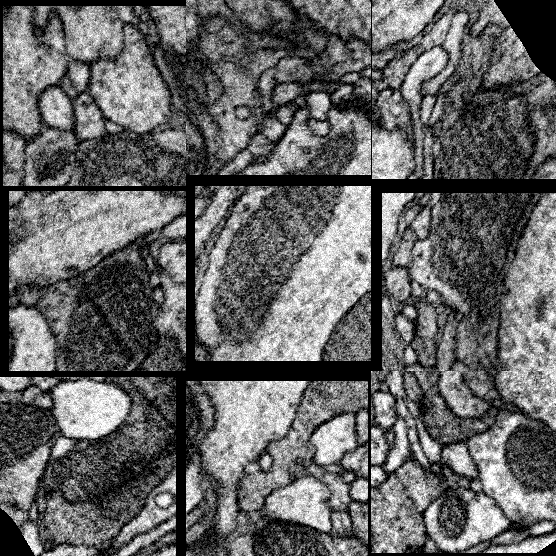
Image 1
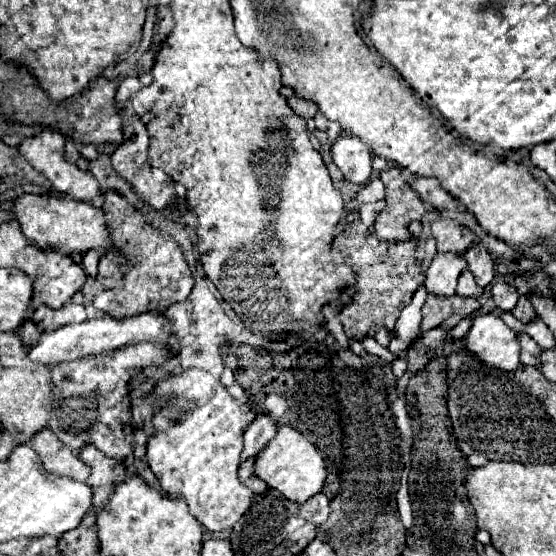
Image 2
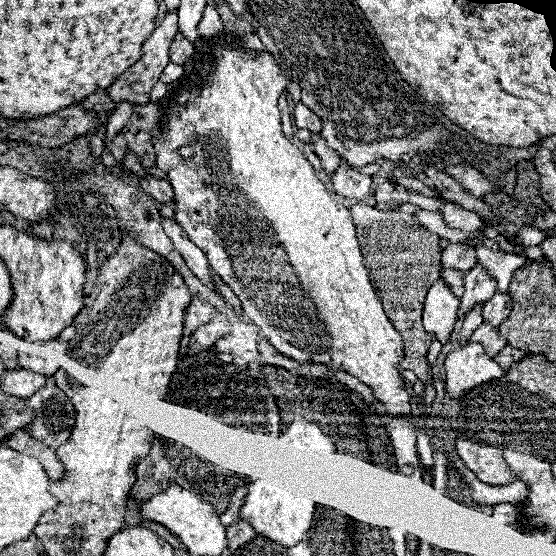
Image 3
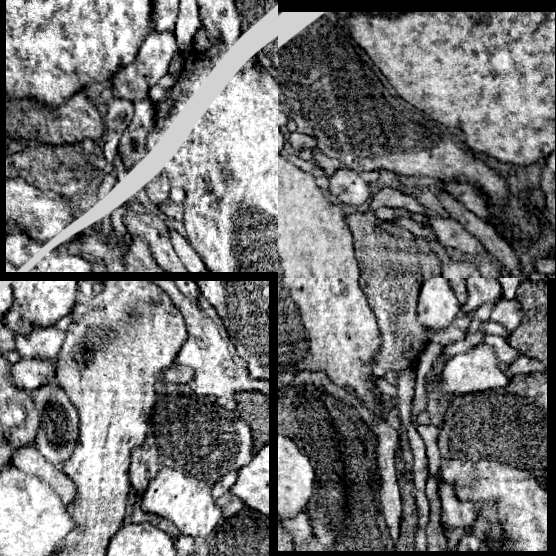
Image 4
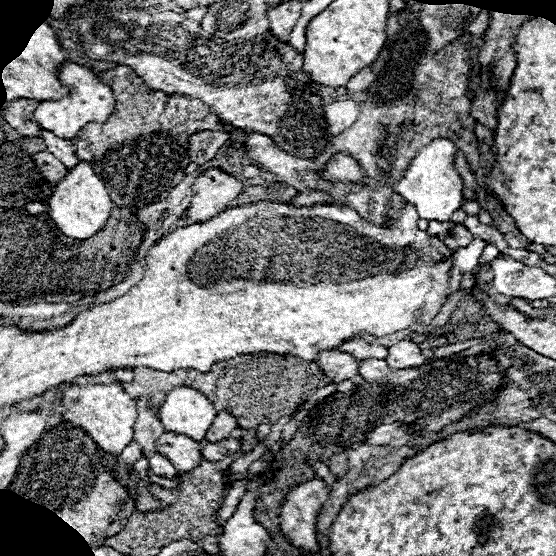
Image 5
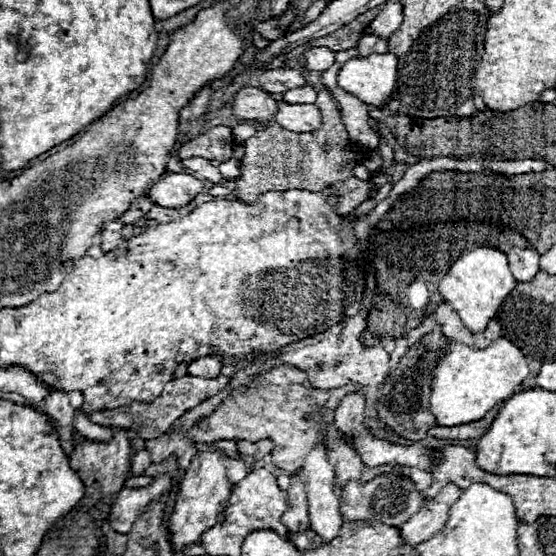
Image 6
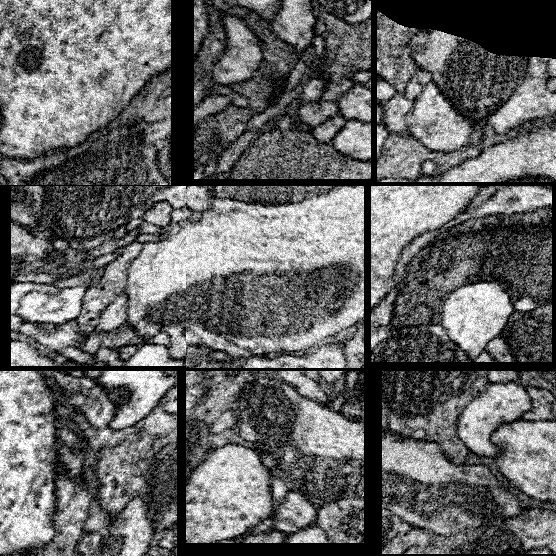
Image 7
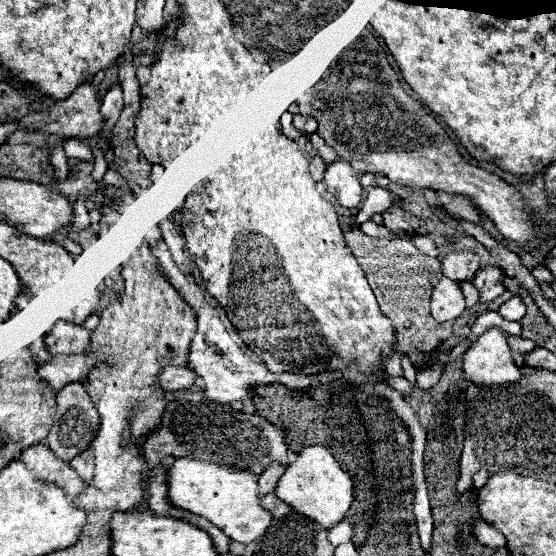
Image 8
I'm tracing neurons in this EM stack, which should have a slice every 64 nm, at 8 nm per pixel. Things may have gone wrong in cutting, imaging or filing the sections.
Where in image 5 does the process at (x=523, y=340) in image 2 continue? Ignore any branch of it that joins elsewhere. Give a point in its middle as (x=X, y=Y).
(x=147, y=429)

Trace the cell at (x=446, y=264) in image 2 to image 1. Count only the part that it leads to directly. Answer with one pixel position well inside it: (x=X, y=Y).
(x=333, y=441)

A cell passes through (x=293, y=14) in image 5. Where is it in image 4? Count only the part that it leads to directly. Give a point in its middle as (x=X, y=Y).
(x=45, y=343)

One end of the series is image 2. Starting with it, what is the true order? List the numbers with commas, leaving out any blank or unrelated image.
2, 6, 8, 4, 3, 1, 7, 5

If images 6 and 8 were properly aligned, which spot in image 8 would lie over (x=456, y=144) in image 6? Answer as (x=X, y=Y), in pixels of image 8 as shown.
(x=440, y=449)

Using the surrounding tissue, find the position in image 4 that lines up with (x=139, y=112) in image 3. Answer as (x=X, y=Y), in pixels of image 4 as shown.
(x=138, y=118)

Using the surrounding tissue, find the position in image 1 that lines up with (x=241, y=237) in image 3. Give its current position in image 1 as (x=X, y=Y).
(x=292, y=207)

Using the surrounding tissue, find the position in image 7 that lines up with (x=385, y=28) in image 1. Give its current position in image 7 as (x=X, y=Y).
(x=5, y=380)

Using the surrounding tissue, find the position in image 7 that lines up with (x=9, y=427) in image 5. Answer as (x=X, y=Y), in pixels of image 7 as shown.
(x=539, y=97)

